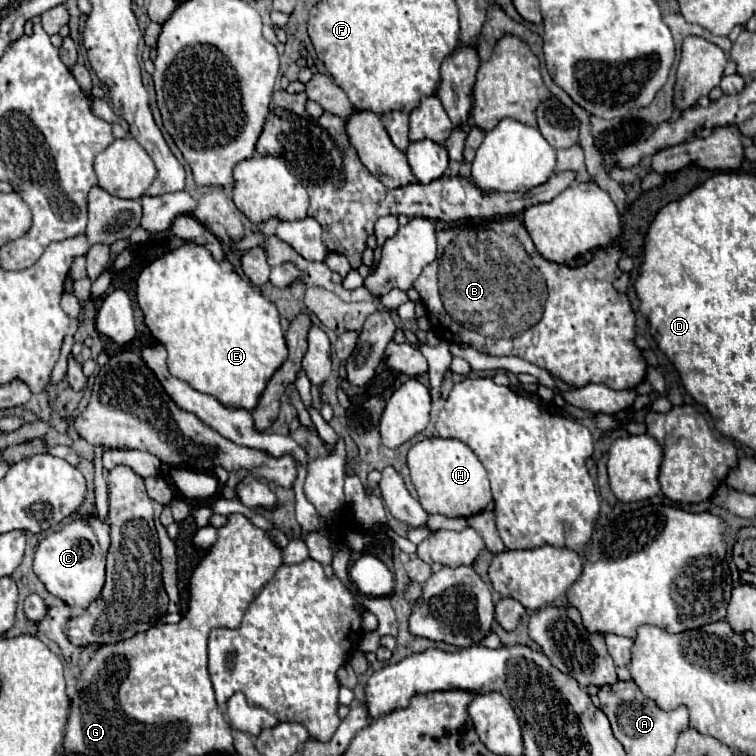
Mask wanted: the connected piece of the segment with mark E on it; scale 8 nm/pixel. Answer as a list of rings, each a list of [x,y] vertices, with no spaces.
[[[185,241],[181,247],[167,251],[139,273],[137,303],[151,335],[169,353],[169,373],[191,383],[197,391],[217,397],[227,407],[253,409],[267,385],[267,379],[271,379],[287,359],[287,345],[277,307],[265,299],[255,285],[239,277],[227,260],[215,261],[211,253],[195,241]]]

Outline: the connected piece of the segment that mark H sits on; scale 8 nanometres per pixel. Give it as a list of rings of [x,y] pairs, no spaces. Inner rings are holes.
[[[425,437],[407,453],[407,467],[417,489],[419,503],[427,513],[441,513],[445,517],[469,517],[483,511],[491,503],[491,487],[487,471],[477,455],[459,439]]]

